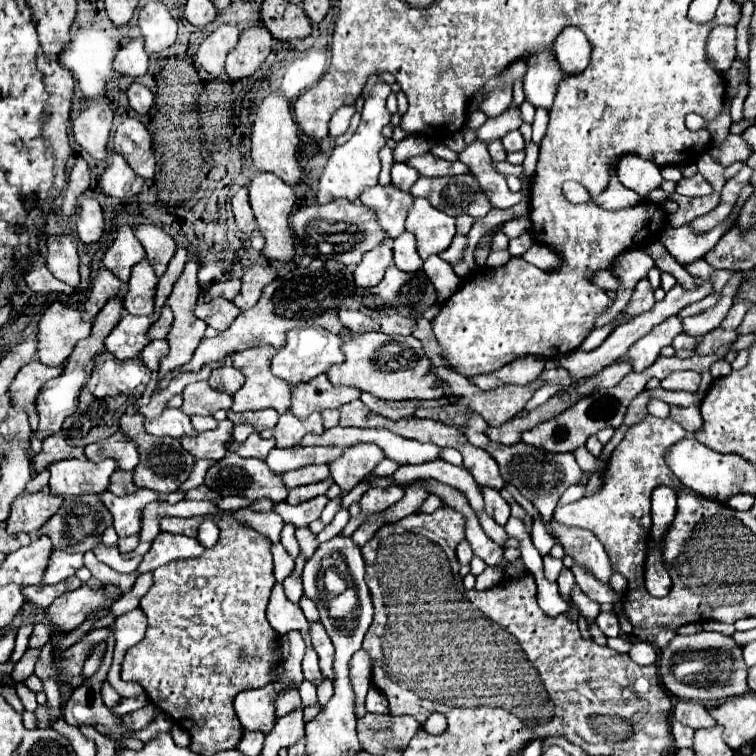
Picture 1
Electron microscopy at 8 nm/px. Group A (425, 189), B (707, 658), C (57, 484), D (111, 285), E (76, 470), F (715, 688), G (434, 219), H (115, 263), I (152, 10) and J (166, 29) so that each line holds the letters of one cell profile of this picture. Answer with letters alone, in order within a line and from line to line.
A
B F
C E
D
G
H
I J

